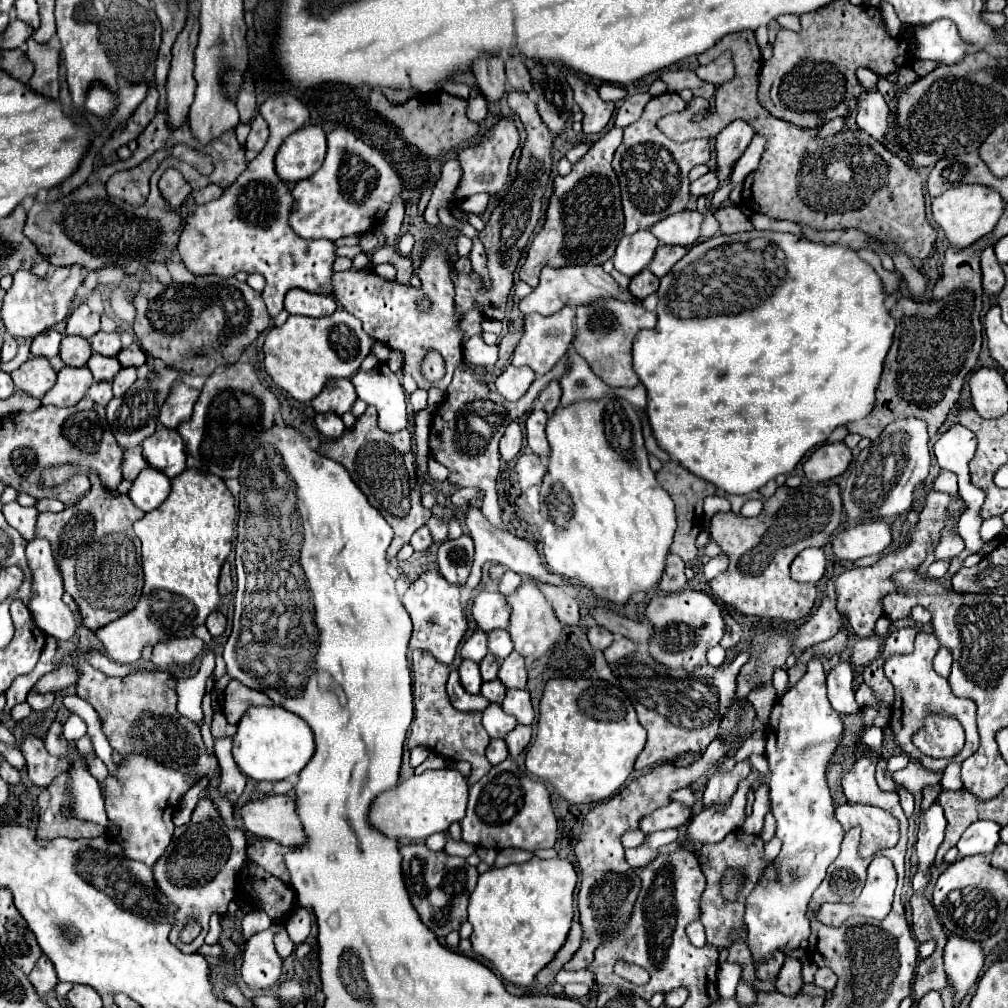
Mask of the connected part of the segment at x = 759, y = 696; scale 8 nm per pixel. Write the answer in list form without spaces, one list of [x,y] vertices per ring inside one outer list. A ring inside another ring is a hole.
[[[768,684],[768,686],[760,686],[758,690],[754,690],[750,696],[750,704],[754,706],[754,730],[758,732],[764,732],[766,730],[766,722],[768,722],[768,716],[770,716],[770,710],[776,702],[776,694],[774,694],[774,686]]]

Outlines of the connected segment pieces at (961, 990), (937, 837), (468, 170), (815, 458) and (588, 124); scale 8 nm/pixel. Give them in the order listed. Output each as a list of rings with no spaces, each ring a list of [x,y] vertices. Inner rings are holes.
[[[952,936],[944,948],[944,970],[954,986],[954,1006],[958,1006],[980,978],[984,952],[978,942]]]
[[[934,802],[926,812],[920,814],[918,842],[916,842],[918,870],[912,878],[914,892],[922,890],[930,880],[930,868],[934,864],[934,854],[938,852],[938,846],[944,840],[944,828],[946,828],[946,818],[944,818],[942,806]]]
[[[502,118],[496,126],[492,126],[478,144],[474,146],[468,146],[468,148],[462,148],[458,152],[458,162],[460,162],[460,168],[462,168],[462,178],[458,182],[458,188],[454,190],[454,202],[462,202],[464,198],[472,196],[472,194],[478,194],[478,192],[486,192],[486,194],[496,194],[504,188],[506,180],[508,180],[508,168],[510,168],[510,162],[512,162],[512,156],[518,148],[518,142],[520,142],[520,136],[518,136],[518,130],[514,126],[512,120],[506,120]]]
[[[844,442],[822,444],[804,462],[804,474],[810,482],[826,482],[840,476],[852,460],[850,448]]]
[[[568,74],[566,76],[568,84],[574,90],[574,102],[580,106],[580,110],[584,112],[584,134],[598,134],[604,130],[604,126],[608,124],[608,120],[614,114],[614,102],[604,102],[600,100],[598,92],[586,84],[580,76],[576,74]]]

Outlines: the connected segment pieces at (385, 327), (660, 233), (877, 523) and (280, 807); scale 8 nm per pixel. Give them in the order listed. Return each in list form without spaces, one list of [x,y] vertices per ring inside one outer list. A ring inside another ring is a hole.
[[[442,246],[424,250],[424,260],[418,270],[418,278],[422,280],[422,290],[402,286],[396,280],[392,280],[392,282],[382,280],[372,270],[368,270],[368,272],[360,272],[360,270],[336,272],[332,278],[334,280],[332,296],[344,310],[348,310],[350,314],[354,314],[356,318],[362,320],[364,330],[372,338],[376,338],[376,340],[384,342],[388,348],[394,348],[404,354],[404,370],[414,376],[414,380],[418,382],[420,388],[428,390],[428,388],[436,386],[442,392],[446,392],[456,366],[463,361],[463,349],[460,348],[462,332],[460,332],[458,320],[454,316],[454,284],[450,280],[448,250]],[[422,296],[426,296],[432,302],[428,312],[418,310],[418,300]],[[430,350],[438,352],[446,364],[444,378],[440,378],[436,382],[428,382],[420,372],[422,360]]]
[[[682,210],[676,212],[660,222],[656,222],[650,232],[662,244],[678,244],[678,246],[692,246],[698,242],[702,224],[702,214],[696,210]]]
[[[874,520],[850,526],[836,534],[832,540],[832,550],[840,560],[854,562],[862,556],[880,554],[890,544],[892,544],[890,526],[884,520]]]
[[[266,796],[264,800],[248,802],[240,810],[240,816],[246,830],[258,838],[270,838],[282,846],[300,846],[306,842],[292,796]]]

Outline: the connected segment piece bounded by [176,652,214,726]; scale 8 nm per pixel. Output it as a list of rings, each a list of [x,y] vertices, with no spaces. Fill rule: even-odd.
[[[206,652],[202,656],[202,666],[194,678],[178,678],[176,690],[178,690],[177,710],[196,722],[198,726],[202,724],[202,696],[206,690],[206,680],[210,678],[214,670],[214,654]]]

